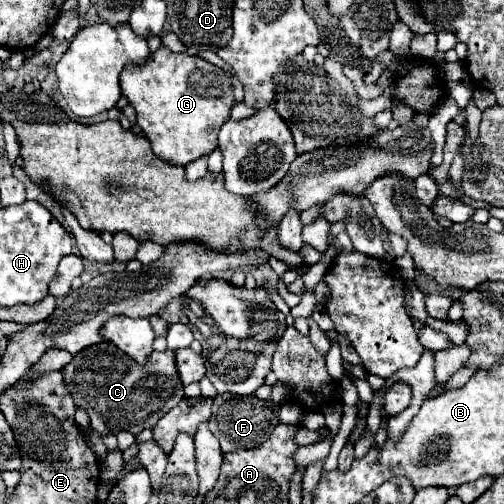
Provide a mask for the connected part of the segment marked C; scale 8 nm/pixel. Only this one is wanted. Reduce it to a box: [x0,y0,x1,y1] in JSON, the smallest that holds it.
[61,342,183,434]

